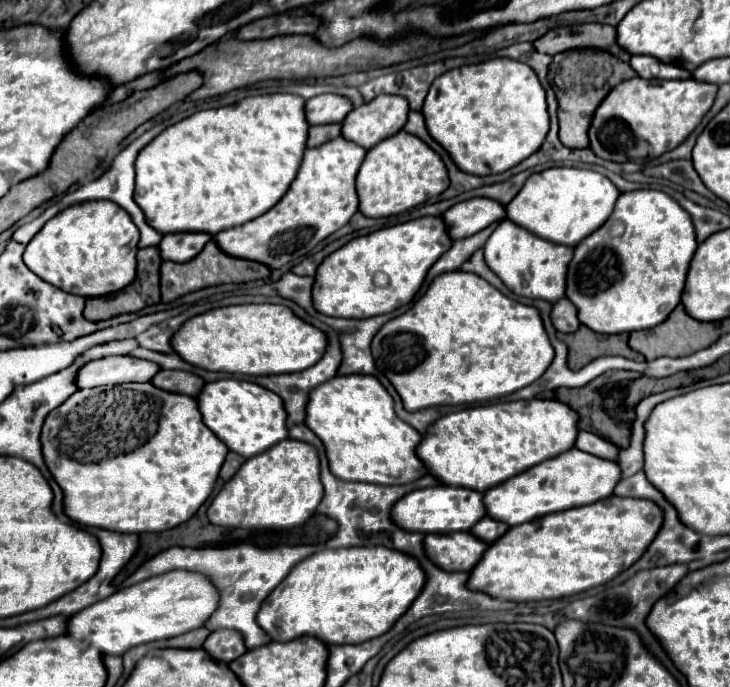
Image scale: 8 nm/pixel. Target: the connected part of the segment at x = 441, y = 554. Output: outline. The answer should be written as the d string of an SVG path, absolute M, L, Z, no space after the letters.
M458 531L450 535L426 535L424 545L428 549L428 557L432 557L436 565L452 571L472 571L488 549L488 543L476 539L468 531Z

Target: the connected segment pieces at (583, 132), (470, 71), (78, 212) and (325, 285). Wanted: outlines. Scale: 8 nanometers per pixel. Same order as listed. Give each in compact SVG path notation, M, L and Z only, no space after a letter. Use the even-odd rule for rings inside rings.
M574 49L562 55L556 75L554 75L554 93L558 101L558 125L560 125L560 141L570 149L588 147L588 127L592 115L600 101L610 91L606 83L610 73L610 55L598 49ZM566 89L566 91L562 91Z
M490 59L476 65L464 65L440 75L422 107L422 115L426 121L426 129L436 143L440 143L456 167L468 175L496 175L512 169L536 149L540 149L546 133L548 133L548 111L546 111L546 93L538 83L536 73L520 61L512 59Z
M86 201L52 217L24 251L26 267L46 283L80 297L104 297L136 277L138 229L124 209L110 201Z
M420 217L394 227L356 237L332 255L316 271L312 289L316 311L330 317L364 319L392 313L408 305L418 293L428 269L452 247L442 217Z

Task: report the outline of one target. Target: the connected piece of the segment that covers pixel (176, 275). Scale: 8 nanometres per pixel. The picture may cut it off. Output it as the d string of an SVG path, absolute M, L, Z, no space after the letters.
M208 241L208 245L188 263L174 263L174 261L162 261L160 265L160 291L162 291L162 301L170 303L186 293L212 287L212 285L222 285L222 283L248 283L256 279L266 279L270 275L268 267L254 263L254 261L244 261L244 259L234 259L222 253L214 241Z

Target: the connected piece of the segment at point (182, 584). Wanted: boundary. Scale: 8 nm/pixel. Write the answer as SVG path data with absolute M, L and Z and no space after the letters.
M174 569L126 587L72 615L68 621L68 633L88 641L104 655L122 655L136 645L170 639L204 627L218 609L218 601L220 593L208 577L196 571Z

